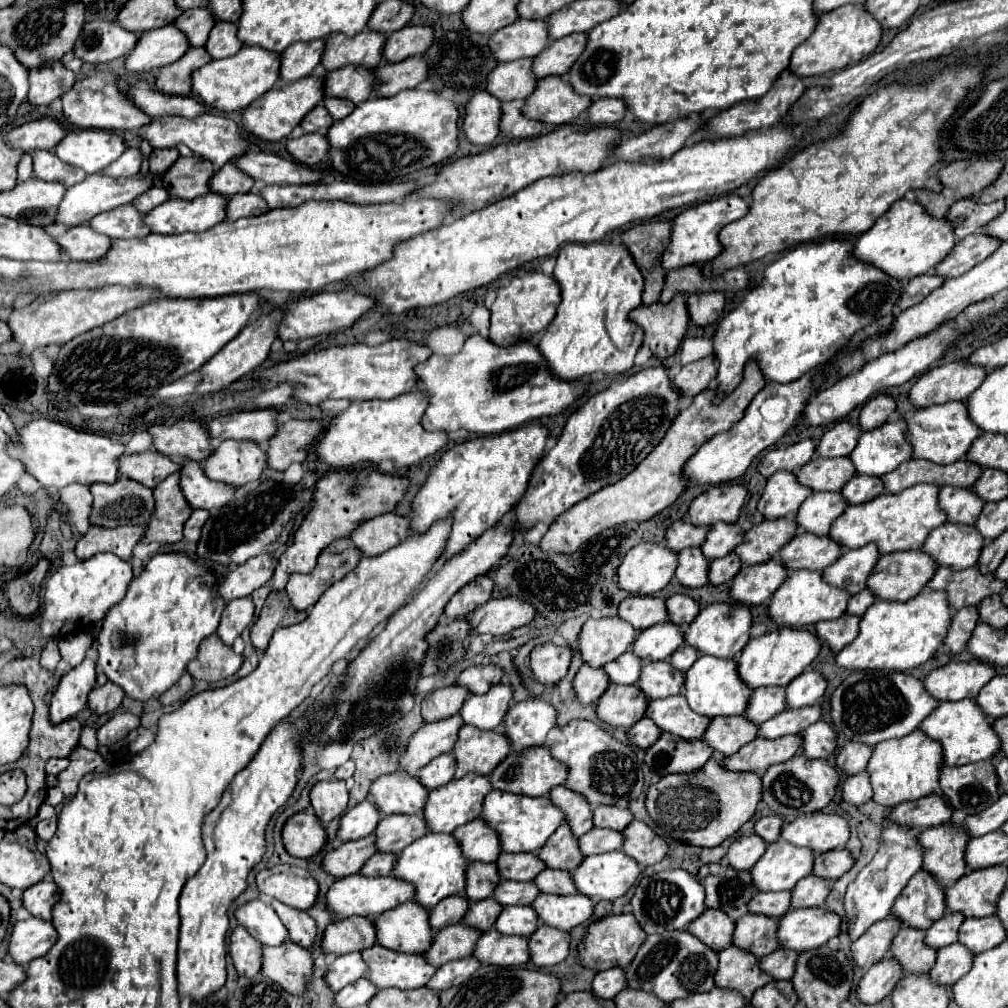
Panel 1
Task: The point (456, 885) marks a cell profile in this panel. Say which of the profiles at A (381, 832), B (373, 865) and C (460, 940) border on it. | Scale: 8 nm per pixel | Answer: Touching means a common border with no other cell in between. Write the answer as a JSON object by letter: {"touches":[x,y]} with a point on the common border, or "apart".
{"A":{"touches":[412,842]},"B":{"touches":[393,864]},"C":"apart"}

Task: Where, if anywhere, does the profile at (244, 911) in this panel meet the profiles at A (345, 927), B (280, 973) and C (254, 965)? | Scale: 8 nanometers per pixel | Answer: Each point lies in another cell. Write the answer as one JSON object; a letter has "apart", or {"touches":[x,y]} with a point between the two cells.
{"A":"apart","B":{"touches":[275,944]},"C":{"touches":[251,934]}}

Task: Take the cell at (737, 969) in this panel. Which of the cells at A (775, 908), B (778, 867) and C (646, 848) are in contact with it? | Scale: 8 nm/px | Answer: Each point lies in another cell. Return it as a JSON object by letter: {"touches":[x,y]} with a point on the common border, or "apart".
{"A":"apart","B":"apart","C":"apart"}

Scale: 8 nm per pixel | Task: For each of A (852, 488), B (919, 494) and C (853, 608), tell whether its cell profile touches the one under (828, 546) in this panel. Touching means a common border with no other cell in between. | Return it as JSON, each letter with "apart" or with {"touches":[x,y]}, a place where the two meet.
{"A":"apart","B":{"touches":[835,542]},"C":"apart"}

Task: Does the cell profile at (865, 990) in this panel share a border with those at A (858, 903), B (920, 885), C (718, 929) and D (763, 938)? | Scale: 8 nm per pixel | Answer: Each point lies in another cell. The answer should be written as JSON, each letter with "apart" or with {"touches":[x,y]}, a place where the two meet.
{"A":"apart","B":"apart","C":"apart","D":"apart"}

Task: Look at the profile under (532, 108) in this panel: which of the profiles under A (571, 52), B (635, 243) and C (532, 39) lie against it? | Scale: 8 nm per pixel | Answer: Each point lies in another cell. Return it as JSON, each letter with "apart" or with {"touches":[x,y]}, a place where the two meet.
{"A":{"touches":[550,75]},"B":"apart","C":"apart"}

